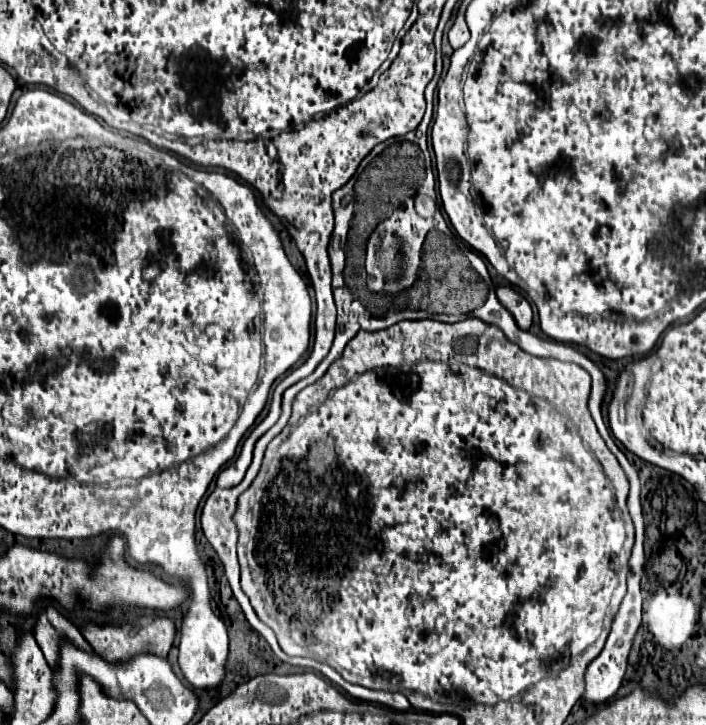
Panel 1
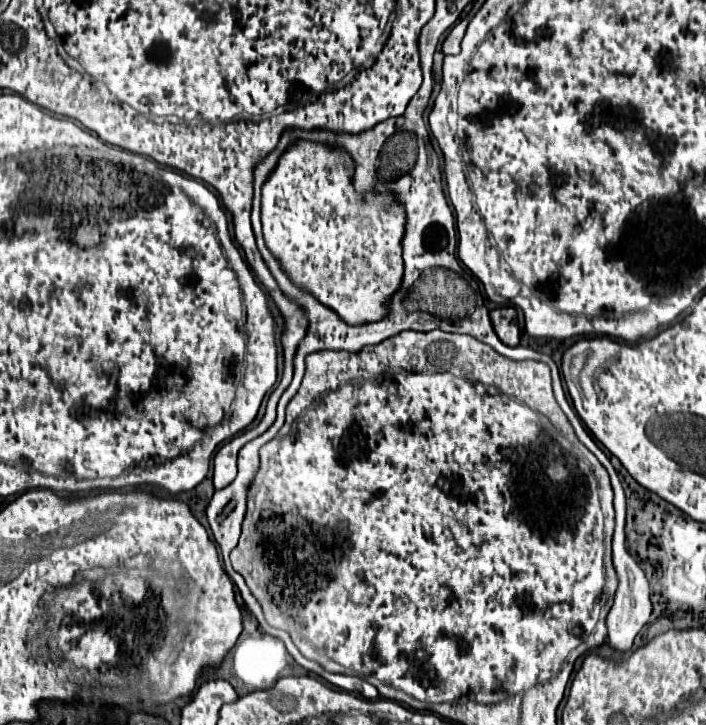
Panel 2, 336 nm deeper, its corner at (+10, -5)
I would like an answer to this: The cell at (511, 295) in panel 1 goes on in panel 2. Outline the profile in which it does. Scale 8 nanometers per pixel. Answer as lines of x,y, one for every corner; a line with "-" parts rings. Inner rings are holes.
503,306
503,308
491,310
491,322
503,344
509,344
509,346
519,344
517,310
513,306

